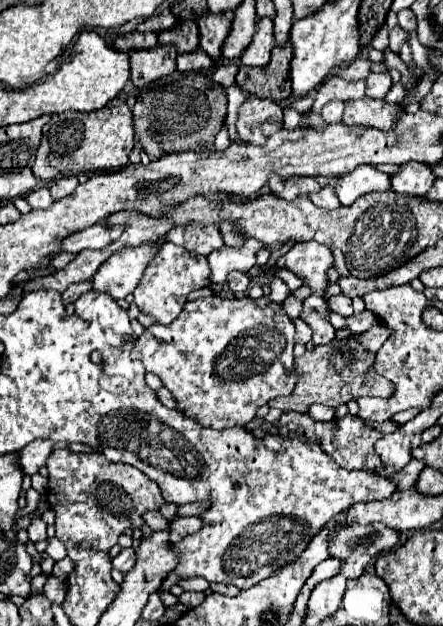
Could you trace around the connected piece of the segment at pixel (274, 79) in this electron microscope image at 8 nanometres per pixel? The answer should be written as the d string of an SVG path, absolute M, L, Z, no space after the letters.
M287 43L285 47L275 47L271 51L271 61L267 67L241 65L237 73L237 83L241 85L243 91L253 93L257 97L269 97L273 101L287 99L291 95L289 63L291 63L291 43Z

